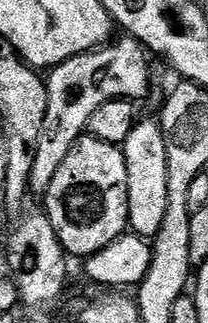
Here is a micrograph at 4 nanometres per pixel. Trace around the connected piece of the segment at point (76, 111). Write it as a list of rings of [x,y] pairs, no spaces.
[[[130,36],[120,39],[120,42],[112,41],[87,54],[73,56],[46,75],[49,108],[45,108],[45,120],[41,124],[41,137],[37,143],[37,157],[33,159],[33,176],[29,178],[32,195],[46,195],[49,184],[53,184],[53,176],[57,176],[57,168],[65,164],[65,156],[69,156],[80,138],[87,134],[89,116],[93,116],[93,112],[97,112],[101,104],[109,104],[118,98],[140,100],[139,98],[148,97],[152,89],[151,70],[147,67],[148,51]]]

